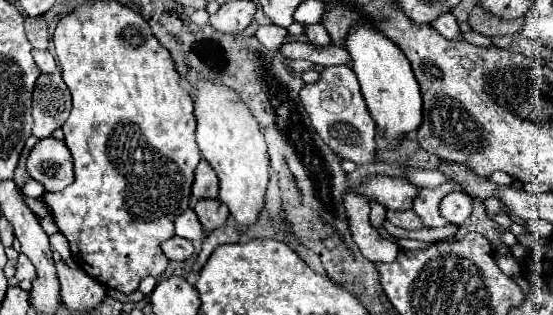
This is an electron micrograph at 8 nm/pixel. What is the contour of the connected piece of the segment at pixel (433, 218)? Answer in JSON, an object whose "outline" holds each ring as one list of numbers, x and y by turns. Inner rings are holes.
{"outline":[[447,183,447,185,441,185,437,189,419,189,419,195,413,203,413,211,425,227,443,227,443,225,447,225,447,221,443,221,443,217,439,215,439,201,447,193,454,191,464,192,462,187,456,183]]}

